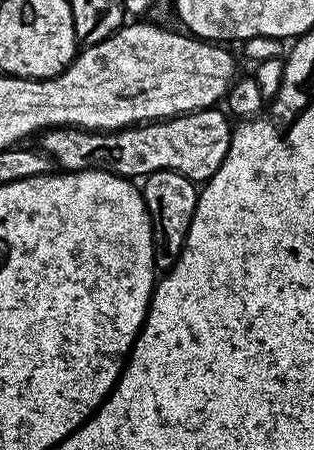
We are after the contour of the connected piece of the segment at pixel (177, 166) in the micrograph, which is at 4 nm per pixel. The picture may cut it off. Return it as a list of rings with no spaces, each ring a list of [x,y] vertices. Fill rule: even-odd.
[[[214,107],[189,112],[186,116],[172,116],[170,120],[121,128],[118,132],[49,128],[42,133],[41,148],[65,172],[97,168],[100,172],[128,178],[146,178],[155,172],[179,172],[190,180],[206,182],[218,170],[221,162],[225,162],[232,127],[228,113]]]

